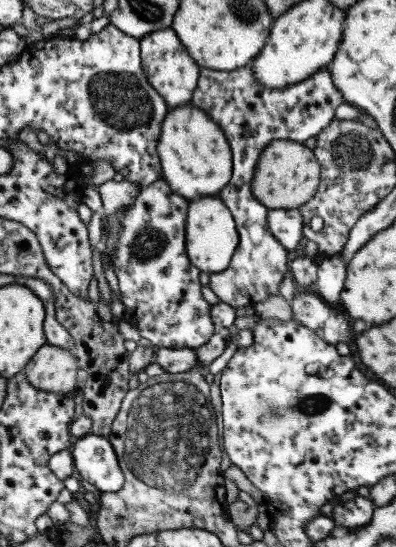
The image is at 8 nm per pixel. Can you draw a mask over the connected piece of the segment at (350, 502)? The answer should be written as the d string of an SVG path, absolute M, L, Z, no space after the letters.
M349 495L340 504L332 504L330 518L334 527L361 527L370 522L375 509L369 497Z

